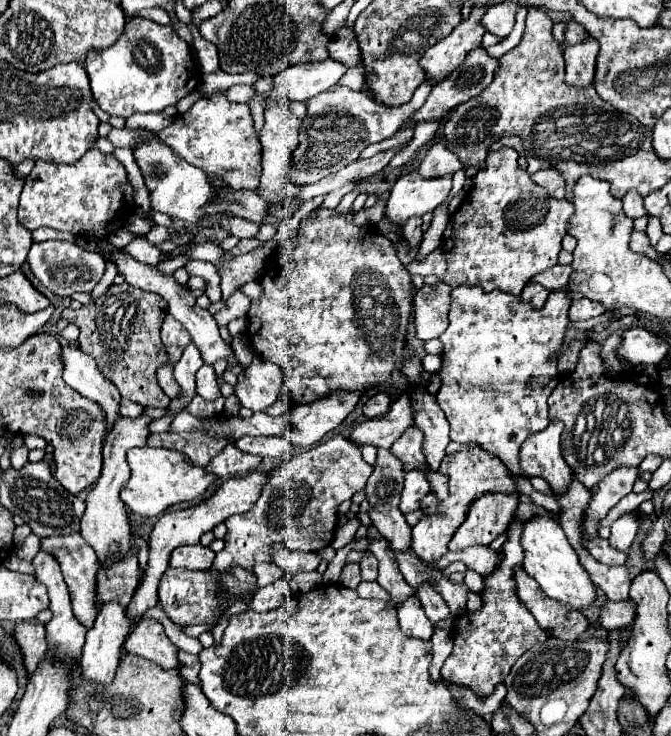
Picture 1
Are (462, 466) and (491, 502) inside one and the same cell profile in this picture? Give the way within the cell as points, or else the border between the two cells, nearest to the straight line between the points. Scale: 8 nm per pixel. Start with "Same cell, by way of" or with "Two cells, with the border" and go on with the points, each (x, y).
Two cells, with the border (448, 550), (455, 531), (465, 521), (467, 511), (474, 499), (483, 495), (483, 493), (518, 492)

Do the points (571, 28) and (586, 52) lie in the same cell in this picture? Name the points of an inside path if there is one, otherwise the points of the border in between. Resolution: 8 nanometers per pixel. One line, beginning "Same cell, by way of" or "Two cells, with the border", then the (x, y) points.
Two cells, with the border (566, 44), (569, 44), (570, 46), (575, 46), (581, 44), (582, 42), (585, 42), (587, 39), (592, 38)

